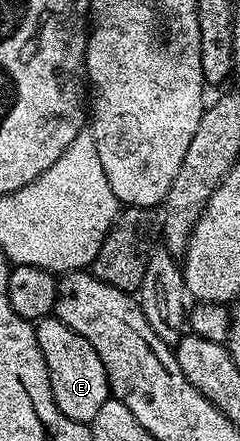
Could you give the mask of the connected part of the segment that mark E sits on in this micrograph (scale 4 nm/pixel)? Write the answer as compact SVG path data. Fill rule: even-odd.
M55 317L41 319L35 324L35 328L38 349L42 349L42 357L46 361L46 369L50 373L50 389L54 393L54 401L58 405L58 409L62 409L62 413L66 413L66 417L70 417L70 421L91 424L92 419L98 417L98 409L102 409L102 405L110 397L108 374L102 365L102 357L98 357L98 353L94 353L94 345L90 345L90 341L86 341L86 337L74 333L74 329L70 329L70 325L66 325L61 319Z

